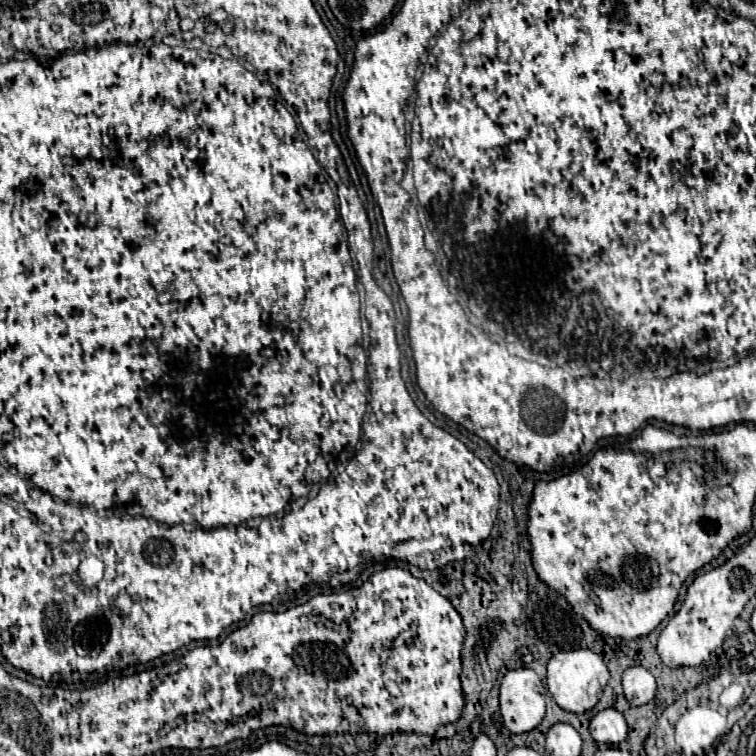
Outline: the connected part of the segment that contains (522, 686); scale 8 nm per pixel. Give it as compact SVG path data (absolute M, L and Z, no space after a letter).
M509 670L501 680L501 716L513 732L531 732L545 716L545 688L539 676L529 670Z

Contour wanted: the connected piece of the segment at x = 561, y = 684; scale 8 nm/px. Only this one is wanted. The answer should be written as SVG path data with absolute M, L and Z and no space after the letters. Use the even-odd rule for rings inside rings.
M585 648L557 652L555 656L551 656L551 660L547 664L547 690L549 690L549 694L555 698L555 702L563 710L569 710L575 714L583 714L585 710L591 710L599 702L607 682L609 682L609 670L605 666L603 658L591 650L585 650Z

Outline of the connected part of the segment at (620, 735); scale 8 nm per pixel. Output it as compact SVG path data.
M607 708L591 718L589 732L597 744L619 744L627 738L629 730L623 714L615 708Z

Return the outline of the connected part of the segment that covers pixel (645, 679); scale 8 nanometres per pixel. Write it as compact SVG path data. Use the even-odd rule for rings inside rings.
M631 666L623 672L623 692L629 704L643 706L655 696L655 678L643 666Z

